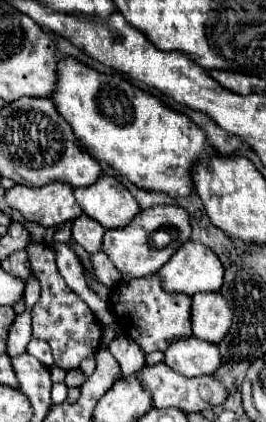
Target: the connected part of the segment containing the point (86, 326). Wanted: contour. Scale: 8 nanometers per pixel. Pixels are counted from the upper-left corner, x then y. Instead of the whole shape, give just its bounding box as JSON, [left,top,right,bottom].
[27,243,101,371]

